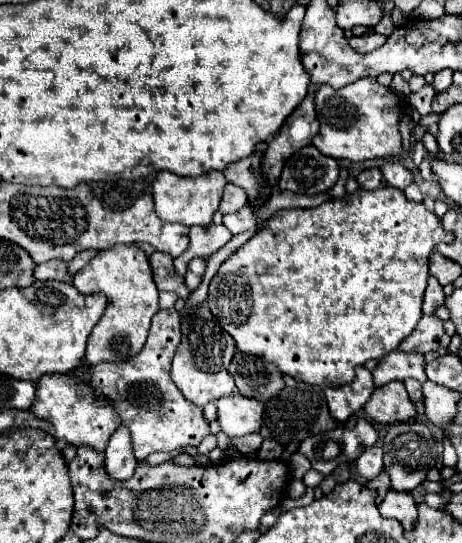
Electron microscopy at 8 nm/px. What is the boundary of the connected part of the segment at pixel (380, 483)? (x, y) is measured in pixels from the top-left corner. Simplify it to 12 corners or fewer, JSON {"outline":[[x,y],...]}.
{"outline":[[382,472],[376,480],[368,482],[378,494],[378,502],[390,490],[390,478]]}

